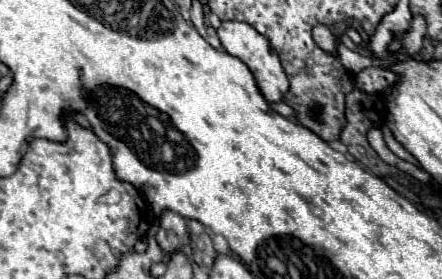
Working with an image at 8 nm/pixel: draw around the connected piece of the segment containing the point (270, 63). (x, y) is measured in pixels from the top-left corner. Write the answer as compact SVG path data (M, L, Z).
M223 21L221 27L217 29L217 35L219 35L219 39L221 39L223 49L225 49L229 55L241 59L241 61L249 67L249 71L253 73L255 83L257 83L261 95L265 97L265 101L267 101L267 103L277 103L277 101L281 101L281 97L283 97L283 95L287 93L287 89L289 89L289 81L287 81L287 75L285 75L285 71L283 71L283 67L281 67L281 63L279 63L277 53L275 53L273 47L271 47L269 39L267 39L265 35L261 35L255 27L251 27L249 23L243 23L243 21Z

